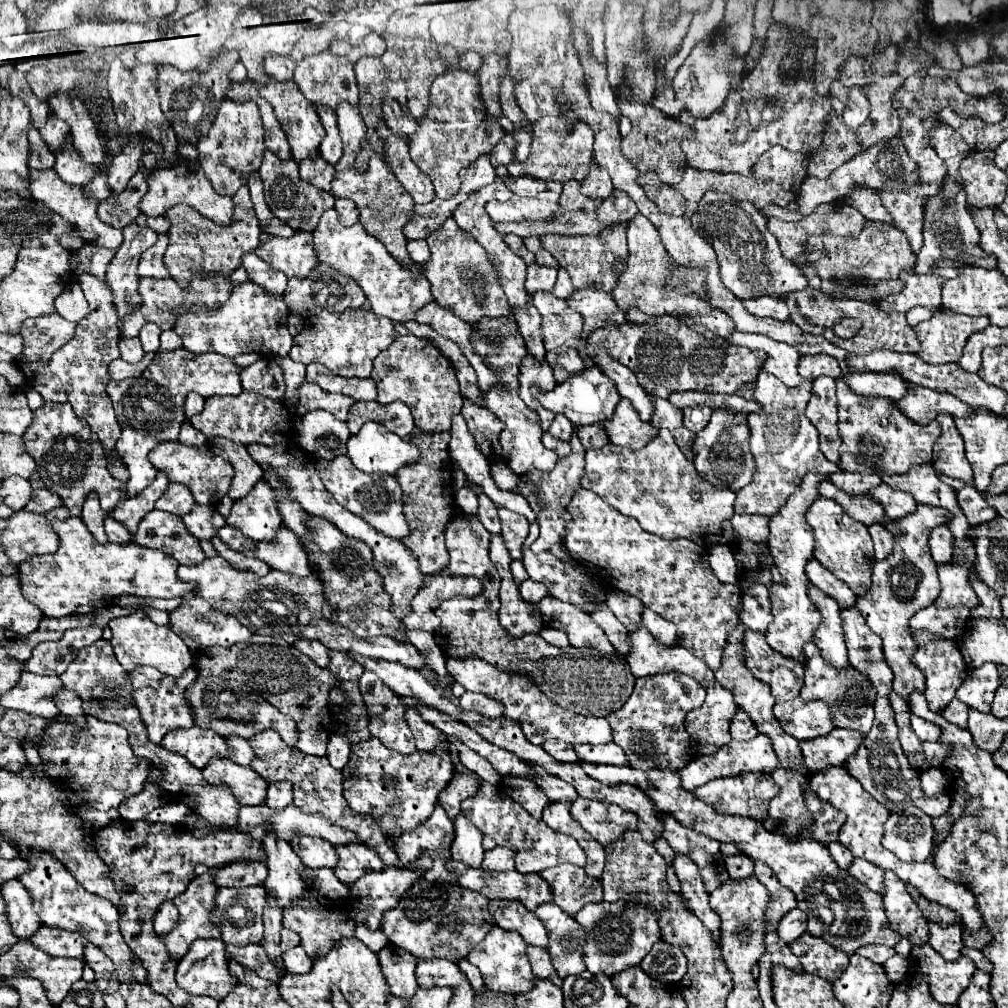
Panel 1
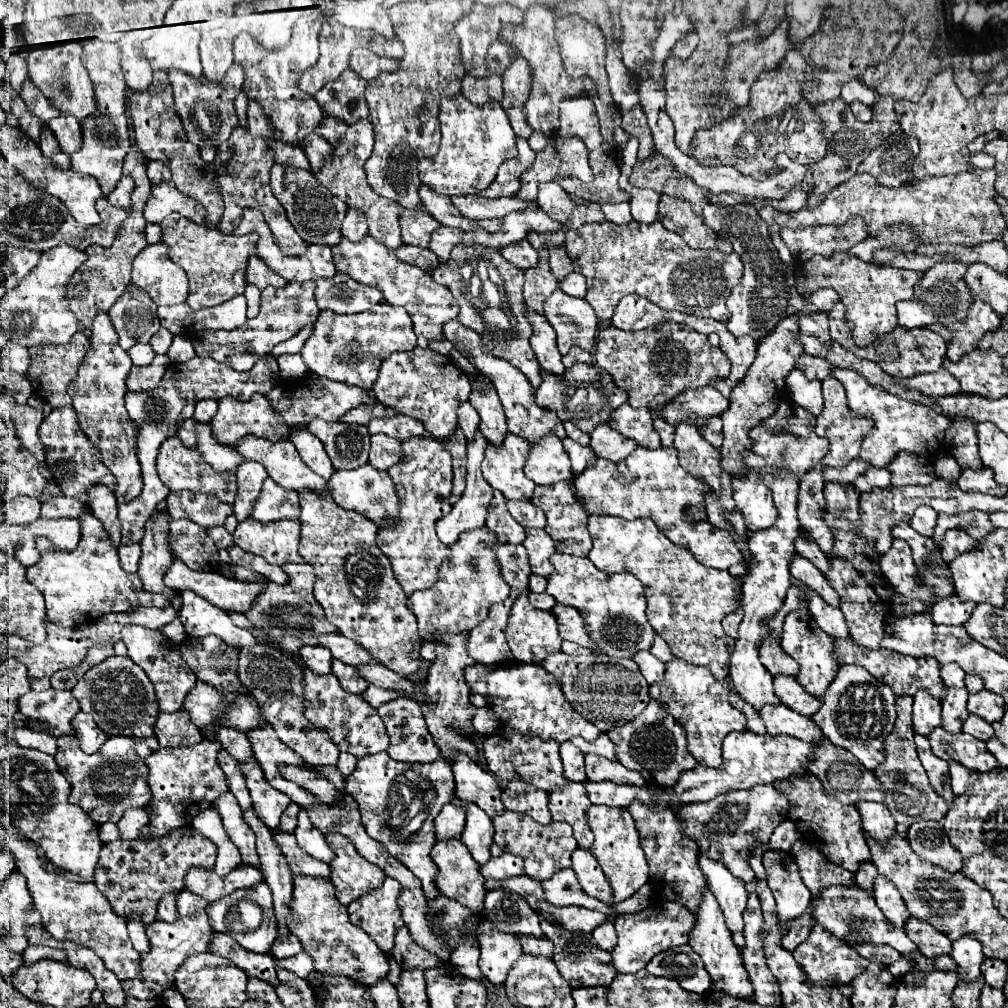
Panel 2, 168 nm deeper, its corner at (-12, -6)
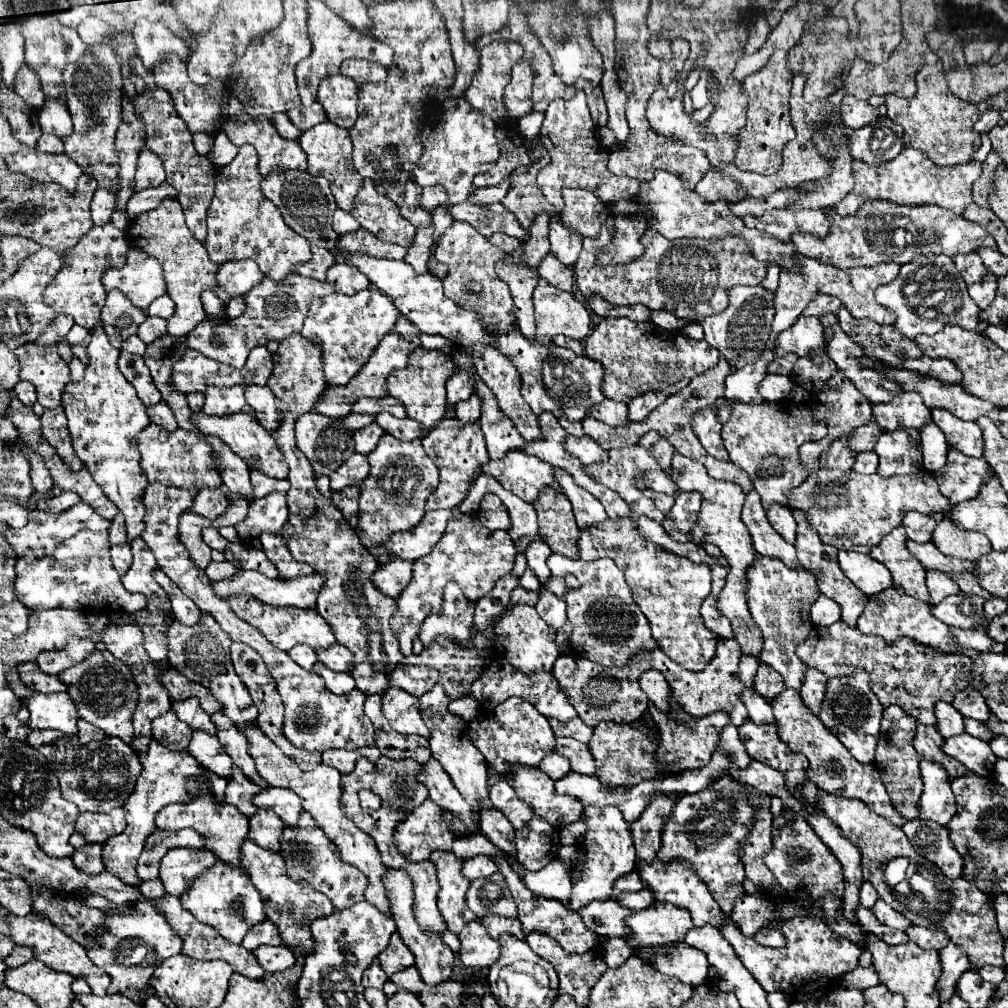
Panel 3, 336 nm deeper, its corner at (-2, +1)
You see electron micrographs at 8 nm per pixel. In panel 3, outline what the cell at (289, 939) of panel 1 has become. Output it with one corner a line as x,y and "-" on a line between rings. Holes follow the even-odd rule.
262,921
254,925
242,939
242,947
246,947
248,951
254,951
258,945
282,945
282,939
278,937
278,929
274,929
270,921

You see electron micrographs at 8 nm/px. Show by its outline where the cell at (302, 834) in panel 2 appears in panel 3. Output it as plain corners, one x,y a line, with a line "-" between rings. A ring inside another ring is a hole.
264,789
254,797
254,805
274,811
286,825
296,825
298,813
302,811
298,795
290,789

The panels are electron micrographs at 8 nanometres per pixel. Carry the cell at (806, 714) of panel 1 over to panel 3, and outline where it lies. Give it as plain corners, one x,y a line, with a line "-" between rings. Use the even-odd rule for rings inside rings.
744,689
740,693
742,703
748,709
748,715
752,721
756,723
774,723
774,715
772,715
772,707
766,705
766,701
762,701
762,695
758,695
752,689

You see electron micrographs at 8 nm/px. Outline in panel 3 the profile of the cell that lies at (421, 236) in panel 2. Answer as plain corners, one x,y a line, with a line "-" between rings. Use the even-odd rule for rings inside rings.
364,179
350,213
364,229
382,241
410,247
414,239
414,227
400,215
398,207
386,195
378,195
372,179

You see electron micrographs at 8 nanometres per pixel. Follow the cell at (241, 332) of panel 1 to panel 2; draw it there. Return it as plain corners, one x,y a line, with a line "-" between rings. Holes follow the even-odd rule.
290,282
286,288
268,286
262,290
260,312
236,330
202,330
192,338
196,356
210,356
234,370
250,370
256,360
272,352
272,348
292,338
304,324
314,322
320,314
314,300
314,282

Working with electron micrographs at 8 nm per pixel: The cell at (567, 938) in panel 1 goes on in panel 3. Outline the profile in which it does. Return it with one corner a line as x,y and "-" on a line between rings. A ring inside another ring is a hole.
530,933
526,941
530,949
542,959
546,959
558,973
558,979
560,979
558,993
570,995
580,1007
588,1005
592,987
598,983
602,973
608,969
602,955
594,951
594,953
570,957
562,953
562,949
558,949
558,945
554,945
554,941
550,941
550,937
542,933

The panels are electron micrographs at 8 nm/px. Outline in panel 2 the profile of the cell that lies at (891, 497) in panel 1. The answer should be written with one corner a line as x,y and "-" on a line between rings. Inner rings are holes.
920,506
916,508
914,516
910,518
910,526
918,532
918,534
924,534
924,536
932,536
932,528
936,526
936,512
928,506

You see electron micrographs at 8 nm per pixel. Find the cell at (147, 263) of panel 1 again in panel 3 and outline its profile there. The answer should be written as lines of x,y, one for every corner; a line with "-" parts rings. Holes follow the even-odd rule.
130,249
128,261
122,269
106,269
102,285
108,291
122,291
132,305
146,311
146,307
160,295
166,293
166,281
162,267
152,257
144,257
140,249

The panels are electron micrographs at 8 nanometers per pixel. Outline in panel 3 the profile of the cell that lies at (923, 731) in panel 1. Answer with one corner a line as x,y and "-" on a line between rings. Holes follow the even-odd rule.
962,733
958,737
946,739
942,749
946,755
958,759
976,775
984,775
984,777
992,775
992,765
996,761
996,755
992,753
986,741
980,741
968,733

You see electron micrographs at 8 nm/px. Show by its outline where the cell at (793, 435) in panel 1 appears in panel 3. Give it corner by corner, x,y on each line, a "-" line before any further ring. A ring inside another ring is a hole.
756,491
746,495
740,519
744,521
744,525
752,537
752,545
754,545
756,553
768,555
768,557
778,557
790,567
798,565
794,545
786,543
778,533
774,533
774,529
770,527
770,523
766,519
766,511
760,505
760,497

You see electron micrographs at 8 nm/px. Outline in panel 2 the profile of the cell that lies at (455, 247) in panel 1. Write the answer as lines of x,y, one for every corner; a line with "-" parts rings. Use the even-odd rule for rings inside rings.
460,244
452,248
452,254
444,264
432,270
432,278
434,282
444,284
452,292
460,308
458,320
482,336
488,352
508,360
512,366
524,372
532,388
538,388
542,382
540,364
536,362
536,356
528,344
532,336
532,324
524,316
526,306
522,300
524,272
508,264
508,260
504,260
498,250
492,250
490,256
488,248

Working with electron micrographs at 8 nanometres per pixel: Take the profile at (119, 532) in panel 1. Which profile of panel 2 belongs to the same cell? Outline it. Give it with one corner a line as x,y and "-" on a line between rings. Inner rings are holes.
122,544
118,548
118,556
120,556
120,564
124,570
136,572
138,560
140,560
140,544

